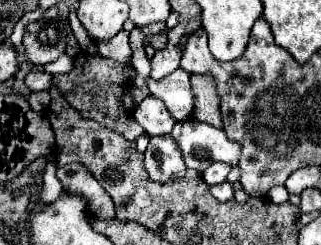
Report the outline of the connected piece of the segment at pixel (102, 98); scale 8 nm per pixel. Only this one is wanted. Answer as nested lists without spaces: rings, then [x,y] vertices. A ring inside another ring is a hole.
[[[81,51],[81,53],[77,53],[75,65],[69,73],[55,75],[55,85],[63,93],[63,97],[69,101],[69,105],[75,107],[85,119],[93,119],[97,123],[103,123],[103,125],[119,131],[127,141],[133,141],[139,135],[143,135],[145,131],[139,123],[135,123],[131,113],[127,113],[123,109],[121,101],[117,99],[117,95],[121,95],[127,89],[123,67],[125,65],[113,63],[105,57],[93,57],[93,55],[87,55]]]

